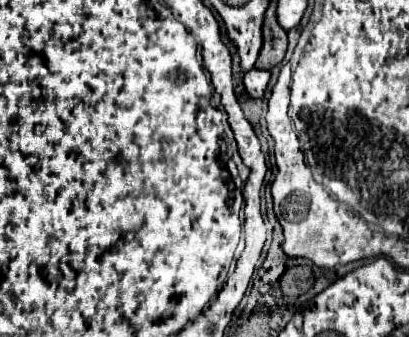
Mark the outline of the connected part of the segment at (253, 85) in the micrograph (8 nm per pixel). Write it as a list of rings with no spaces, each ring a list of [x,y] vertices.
[[[255,68],[245,72],[245,78],[243,78],[245,92],[249,94],[249,98],[263,98],[267,82],[269,82],[269,72],[255,70]]]

